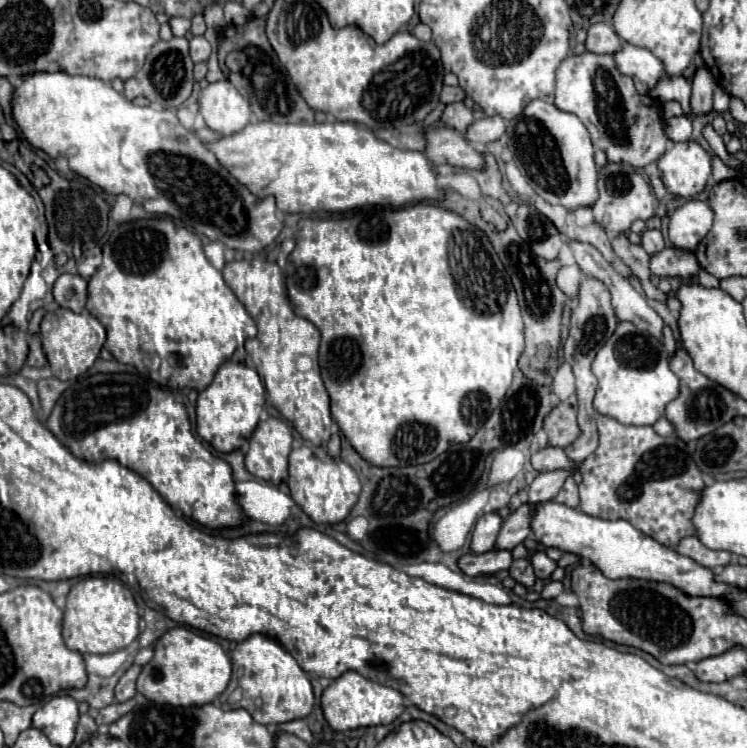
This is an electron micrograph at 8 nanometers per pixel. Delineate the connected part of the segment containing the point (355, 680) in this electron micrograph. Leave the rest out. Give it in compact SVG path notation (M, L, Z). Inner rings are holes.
M345 671L329 687L323 689L321 707L323 707L323 715L329 727L333 727L335 731L347 731L347 729L371 727L371 725L387 725L405 711L403 695L397 689L373 683L355 671Z

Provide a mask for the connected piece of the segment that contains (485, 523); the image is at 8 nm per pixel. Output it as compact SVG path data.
M483 513L473 529L473 539L471 539L471 549L473 553L487 553L495 547L497 533L501 529L501 515L497 513Z

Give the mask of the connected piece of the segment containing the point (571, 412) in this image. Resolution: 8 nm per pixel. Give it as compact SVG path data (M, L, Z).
M577 397L561 401L545 417L545 431L549 433L549 445L553 447L567 447L581 435L577 425Z

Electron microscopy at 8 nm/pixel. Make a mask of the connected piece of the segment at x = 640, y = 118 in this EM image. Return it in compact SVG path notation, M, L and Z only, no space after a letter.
M583 53L567 57L557 69L555 105L561 111L575 113L583 121L593 145L603 149L611 163L645 167L667 151L669 139L663 129L661 101L641 95L631 77L617 71L613 55Z

